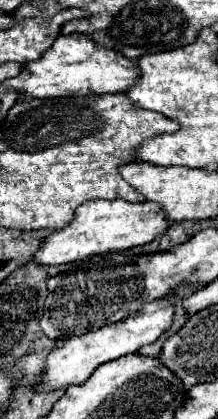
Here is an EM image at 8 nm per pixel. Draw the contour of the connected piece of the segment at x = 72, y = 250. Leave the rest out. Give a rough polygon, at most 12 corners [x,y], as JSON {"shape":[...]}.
{"shape":[[88,201],[30,257],[62,265],[146,245],[168,221],[150,201]]}

